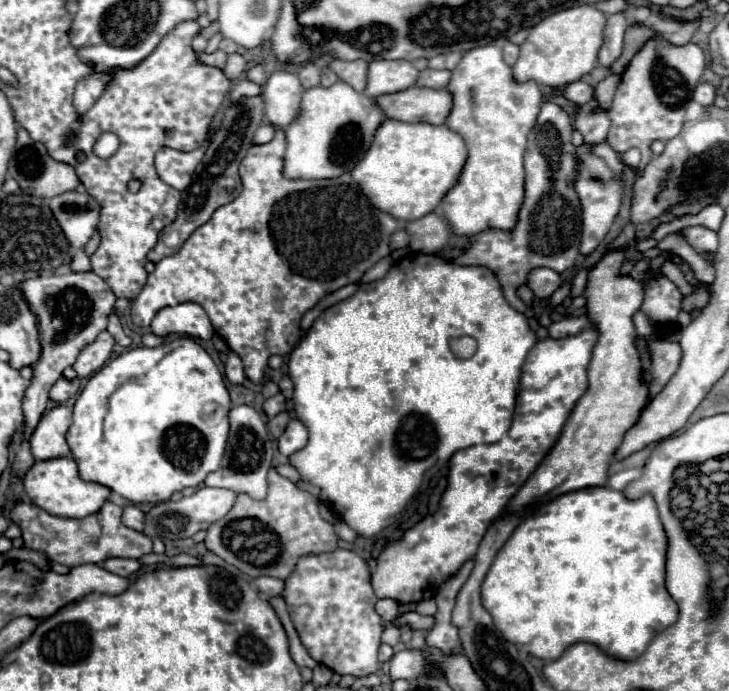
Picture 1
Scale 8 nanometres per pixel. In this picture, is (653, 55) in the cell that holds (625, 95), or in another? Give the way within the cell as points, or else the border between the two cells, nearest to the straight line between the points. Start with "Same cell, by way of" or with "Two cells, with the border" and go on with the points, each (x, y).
Same cell, by way of (637, 79)

